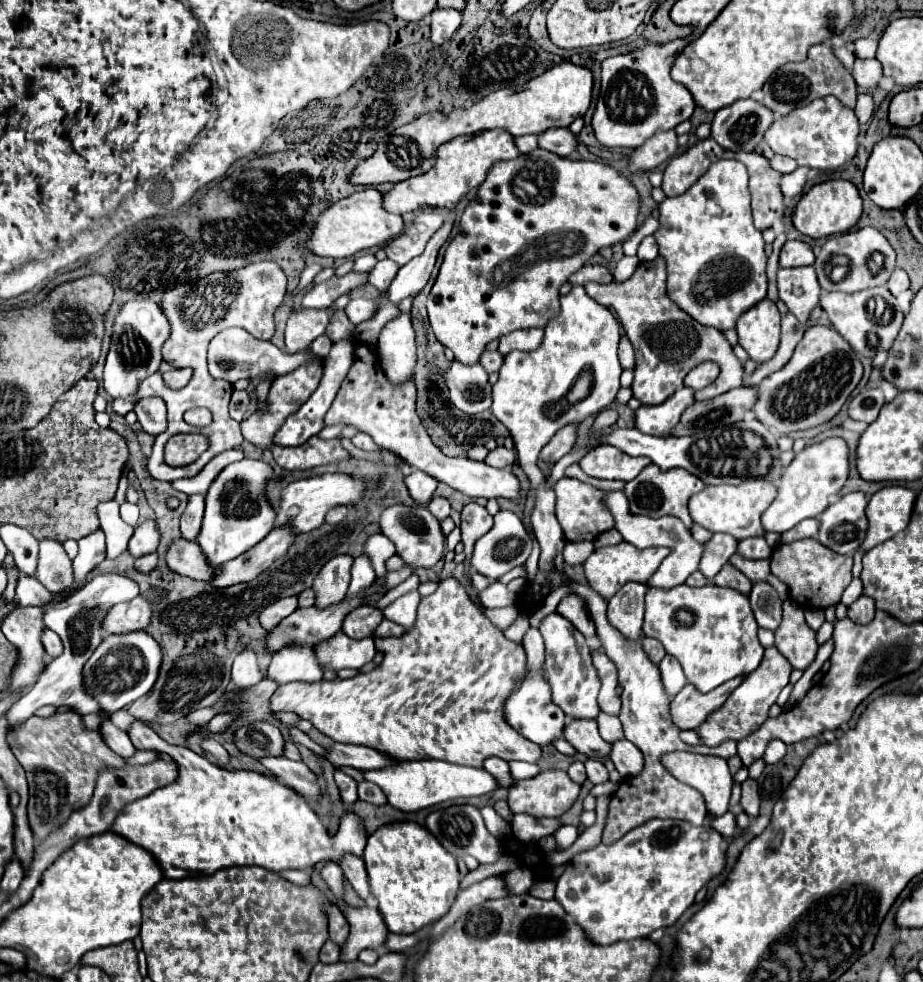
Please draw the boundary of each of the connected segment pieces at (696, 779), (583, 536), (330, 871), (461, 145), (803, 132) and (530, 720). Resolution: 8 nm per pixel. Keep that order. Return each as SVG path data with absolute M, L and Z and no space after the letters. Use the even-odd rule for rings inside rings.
M675 751L663 755L661 763L673 777L695 787L703 795L707 811L713 817L721 817L729 811L733 779L725 759Z
M563 477L555 483L557 493L557 519L563 527L567 541L595 541L603 531L615 525L613 515L605 507L605 491L595 489L589 483L581 483L577 479Z
M327 863L323 869L321 869L321 879L331 887L331 891L341 897L341 891L343 891L343 871L337 863Z
M491 129L491 131L481 131L475 135L467 135L467 137L455 137L447 143L443 143L437 151L437 163L423 175L419 177L411 177L407 181L395 183L391 191L387 191L383 195L383 209L389 213L409 213L409 211L417 211L419 207L453 207L461 201L461 197L465 197L471 189L479 187L485 177L489 175L491 167L497 161L509 161L515 159L519 153L515 151L513 145L513 137L507 135L507 131L503 129Z
M823 97L787 113L785 117L777 117L767 129L765 141L773 149L773 153L791 157L797 161L797 165L819 171L835 171L855 157L857 135L859 135L859 121L855 113L843 107L839 99Z
M529 627L529 631L525 633L523 641L521 641L525 653L527 653L527 669L525 669L525 677L521 679L521 683L515 687L515 691L507 697L505 705L503 705L503 713L507 723L519 731L525 739L537 743L537 745L551 745L555 739L563 737L563 727L565 727L565 715L563 711L551 701L551 687L545 679L543 673L543 637L535 627Z

